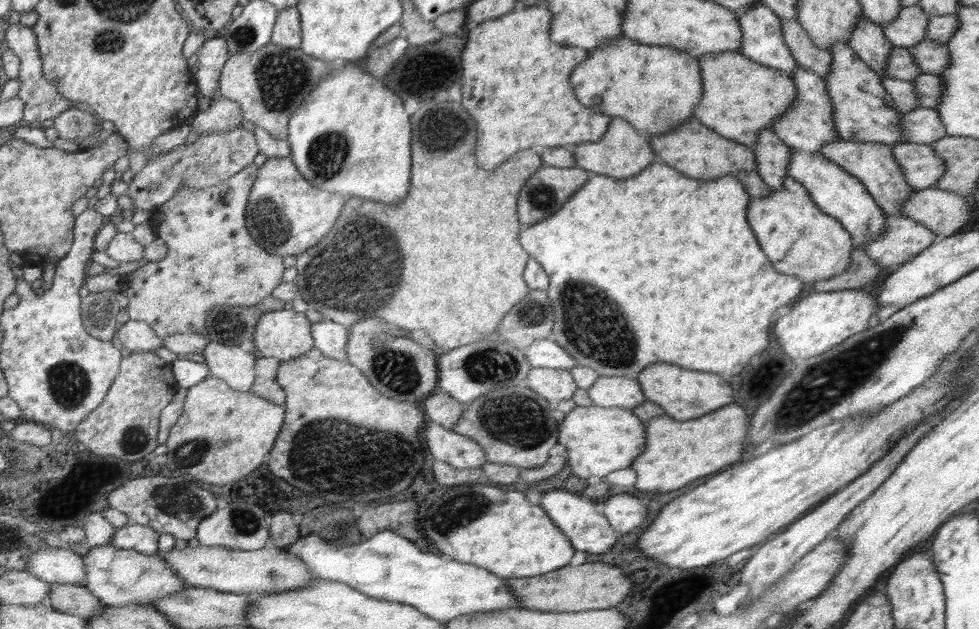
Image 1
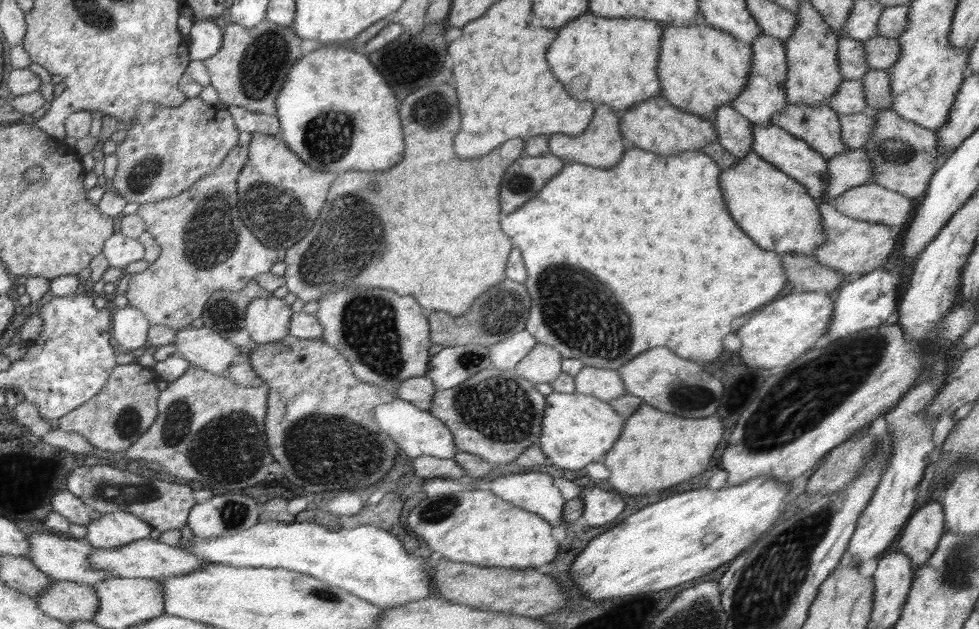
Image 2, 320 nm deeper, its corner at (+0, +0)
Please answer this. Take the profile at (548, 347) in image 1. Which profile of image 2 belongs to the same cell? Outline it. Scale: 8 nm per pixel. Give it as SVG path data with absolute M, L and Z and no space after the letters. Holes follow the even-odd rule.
M526 330L513 334L490 346L492 366L500 370L512 370L536 345L538 339Z

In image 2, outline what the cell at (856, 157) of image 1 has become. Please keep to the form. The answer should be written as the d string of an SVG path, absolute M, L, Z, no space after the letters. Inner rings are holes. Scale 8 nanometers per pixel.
M788 104L771 118L771 122L831 159L835 154L850 151L840 139L838 115L827 104Z

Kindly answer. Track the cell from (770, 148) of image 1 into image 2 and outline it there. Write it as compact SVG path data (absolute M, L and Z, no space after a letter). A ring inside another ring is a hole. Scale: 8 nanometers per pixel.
M730 104L720 106L711 121L719 129L719 143L736 158L754 151L754 124Z

